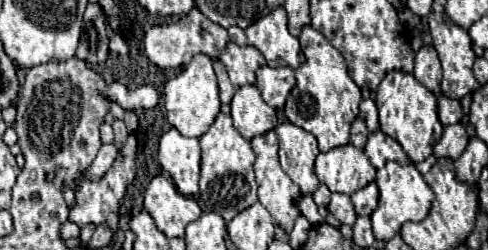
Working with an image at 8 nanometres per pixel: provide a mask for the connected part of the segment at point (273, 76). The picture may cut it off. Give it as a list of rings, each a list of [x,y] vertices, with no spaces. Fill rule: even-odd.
[[[260,67],[256,71],[256,87],[262,93],[262,99],[274,107],[274,109],[282,109],[292,87],[296,85],[294,79],[294,71],[290,67]]]

